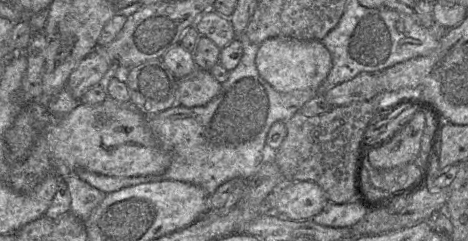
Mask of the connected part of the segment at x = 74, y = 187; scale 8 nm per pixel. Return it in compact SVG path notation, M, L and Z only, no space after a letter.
M76 173L65 179L71 197L70 212L85 222L92 211L103 201L106 193L82 181Z

